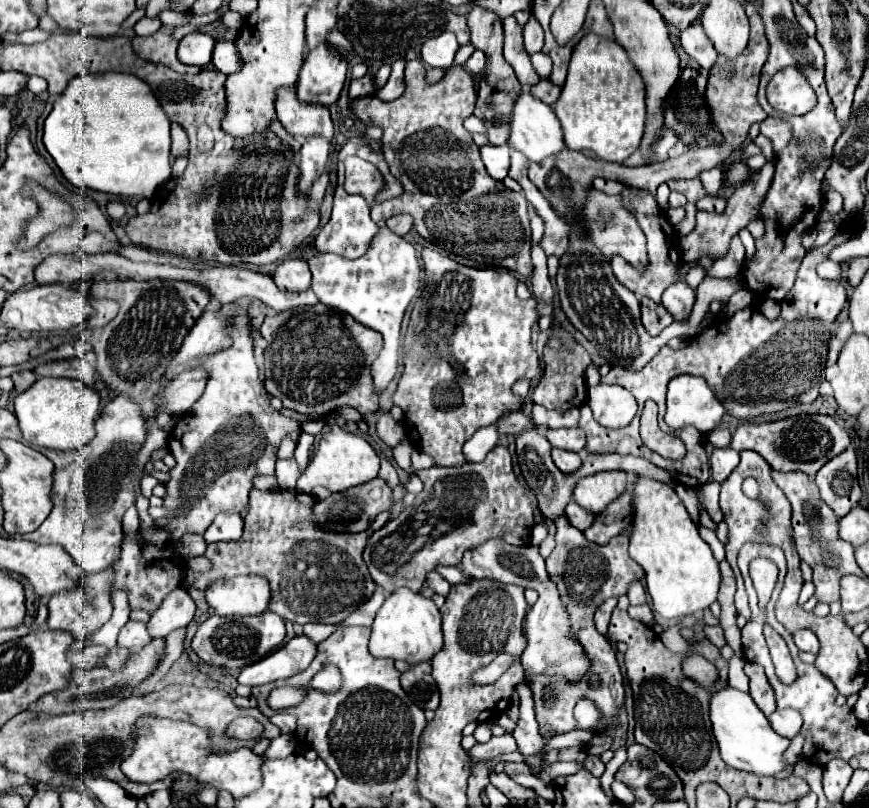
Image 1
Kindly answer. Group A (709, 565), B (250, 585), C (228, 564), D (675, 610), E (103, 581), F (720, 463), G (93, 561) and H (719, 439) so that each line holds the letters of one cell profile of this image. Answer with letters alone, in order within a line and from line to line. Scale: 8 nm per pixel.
A D
B
C
E
F
G
H

